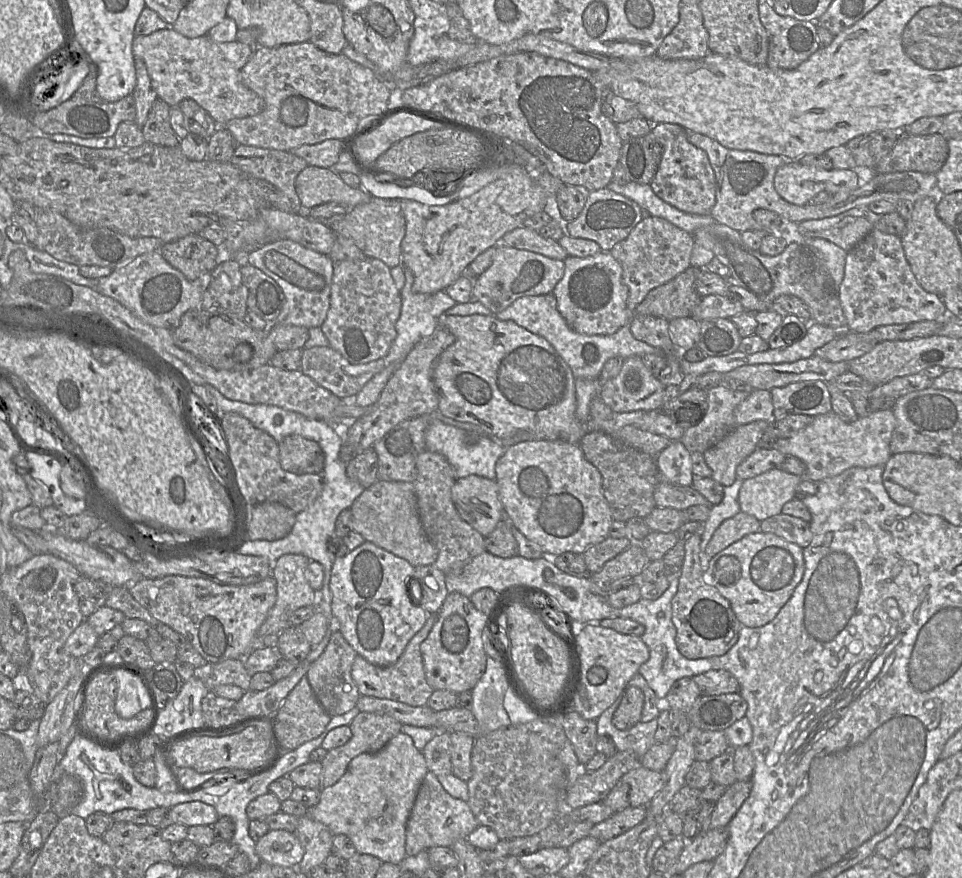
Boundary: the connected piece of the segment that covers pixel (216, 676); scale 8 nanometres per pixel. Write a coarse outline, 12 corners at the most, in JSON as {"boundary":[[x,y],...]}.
{"boundary":[[243,659],[208,662],[194,676],[209,690],[224,684],[251,689]]}

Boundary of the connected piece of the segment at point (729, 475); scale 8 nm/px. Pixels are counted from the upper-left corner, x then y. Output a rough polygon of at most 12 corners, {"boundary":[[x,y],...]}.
{"boundary":[[769,422],[738,425],[703,453],[711,478],[730,486]]}

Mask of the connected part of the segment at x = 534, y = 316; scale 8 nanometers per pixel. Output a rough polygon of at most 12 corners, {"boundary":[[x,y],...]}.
{"boundary":[[553,293],[518,298],[496,314],[545,338],[576,379],[598,379],[612,357],[662,351],[629,322],[610,335],[571,330]]}

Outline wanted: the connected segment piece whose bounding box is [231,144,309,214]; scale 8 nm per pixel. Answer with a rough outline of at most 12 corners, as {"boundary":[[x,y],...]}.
{"boundary":[[239,144],[231,162],[275,187],[272,207],[304,210],[296,192],[309,166],[291,151]]}

